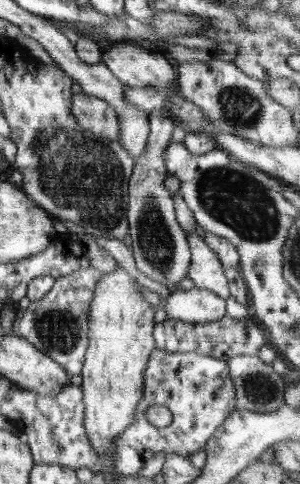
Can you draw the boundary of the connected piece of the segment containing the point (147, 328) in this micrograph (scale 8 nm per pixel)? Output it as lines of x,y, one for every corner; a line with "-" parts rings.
117,266
116,270
110,274
102,274
102,279
96,283
95,295
89,310
89,329
88,338
89,344
85,354
85,361
83,364
83,369
81,372
83,381
81,384
81,389
83,392
83,402
84,402
84,428
89,438
90,444
92,445
93,451
99,456
99,458
108,458
108,463
110,463
110,459
115,458
117,453
117,448
115,444
115,440
120,438
120,434
124,432
124,429
128,429
128,427
132,426
134,423
135,414
138,403
141,401
143,397
143,382
144,382
144,373
152,354
152,351
155,349
155,340
153,337
153,330
155,327
154,323
154,312
156,308
144,301
140,288
140,286
135,279
132,279
132,275
128,275
128,273
124,272
122,267

